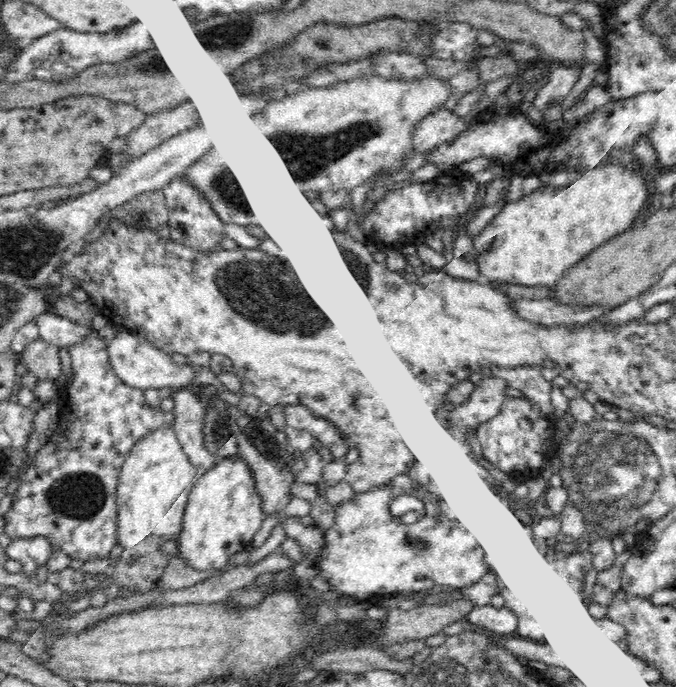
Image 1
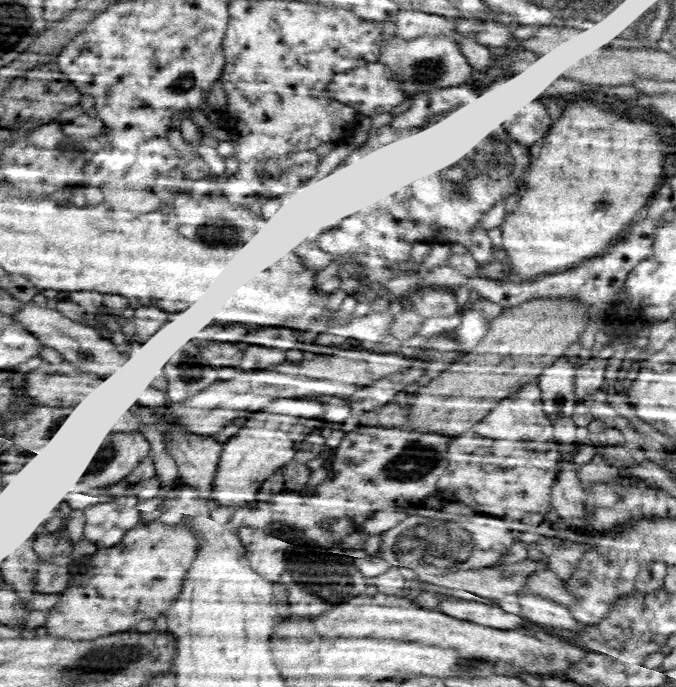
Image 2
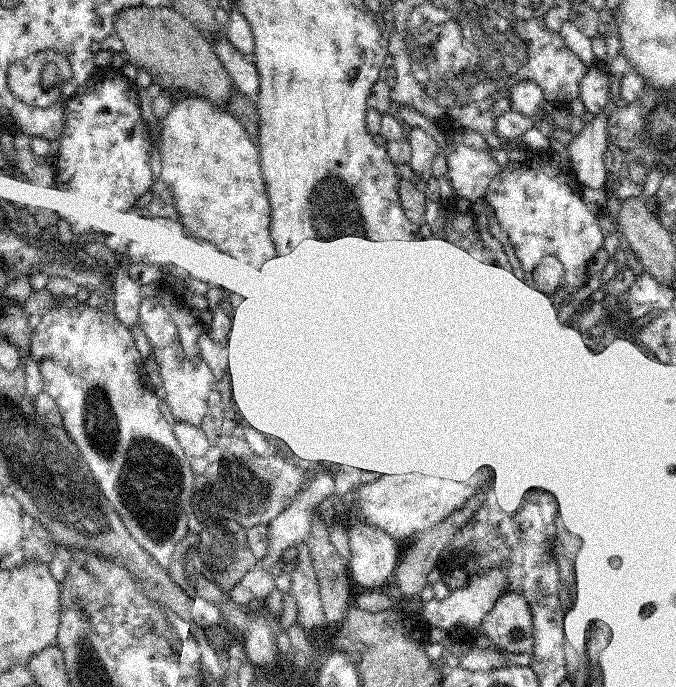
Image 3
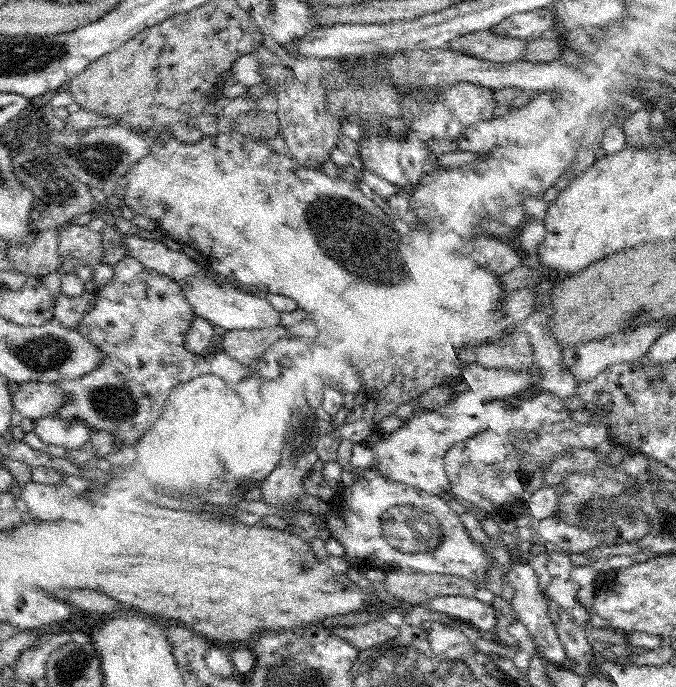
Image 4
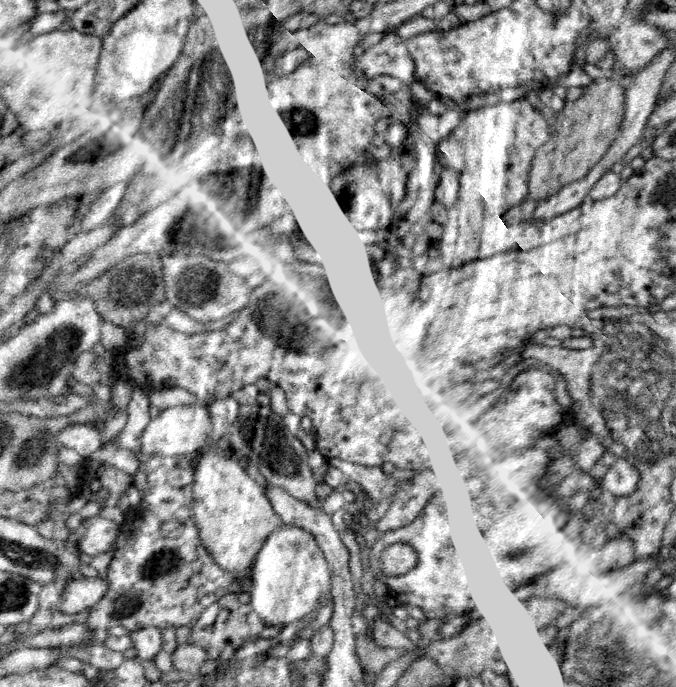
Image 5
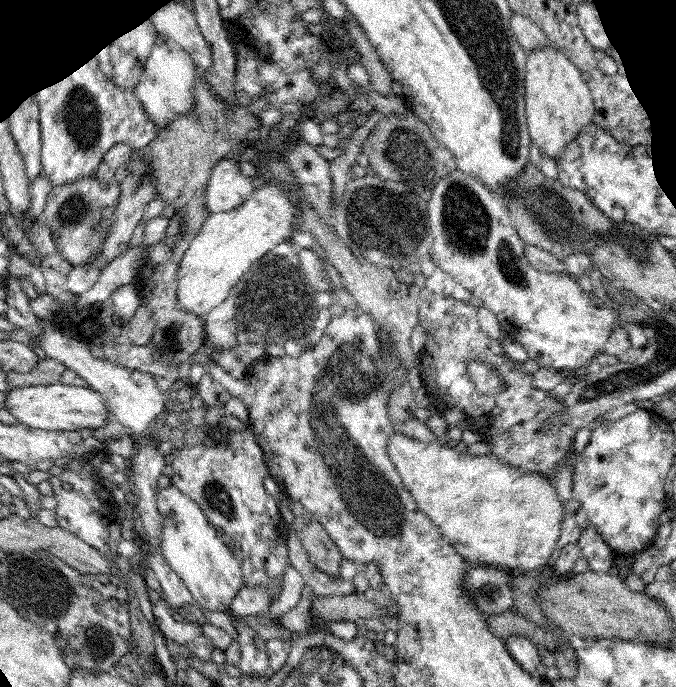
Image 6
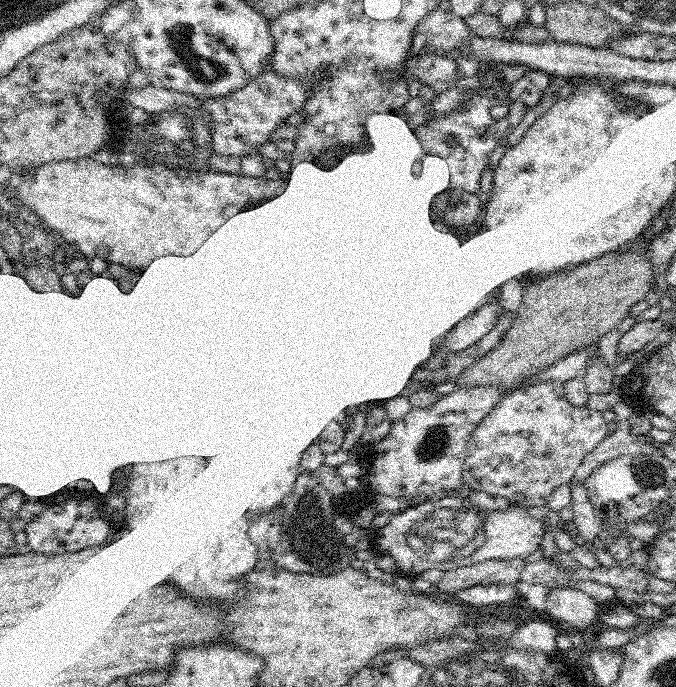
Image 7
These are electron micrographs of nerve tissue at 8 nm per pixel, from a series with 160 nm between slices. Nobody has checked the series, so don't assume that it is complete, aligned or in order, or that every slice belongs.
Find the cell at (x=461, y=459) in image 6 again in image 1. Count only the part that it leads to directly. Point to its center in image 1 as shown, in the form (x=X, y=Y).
(x=552, y=225)

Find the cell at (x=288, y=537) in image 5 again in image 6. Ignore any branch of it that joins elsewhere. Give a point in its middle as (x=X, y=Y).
(x=56, y=408)

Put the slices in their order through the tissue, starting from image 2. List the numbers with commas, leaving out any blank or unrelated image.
2, 7, 4, 1, 5, 3, 6

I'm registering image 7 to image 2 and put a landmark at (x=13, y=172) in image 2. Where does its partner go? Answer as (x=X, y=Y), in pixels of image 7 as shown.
(x=41, y=132)

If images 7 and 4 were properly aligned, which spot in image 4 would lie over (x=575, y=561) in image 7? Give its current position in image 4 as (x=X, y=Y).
(x=541, y=598)

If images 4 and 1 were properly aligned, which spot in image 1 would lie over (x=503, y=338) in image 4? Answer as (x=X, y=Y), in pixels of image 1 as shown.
(x=496, y=341)

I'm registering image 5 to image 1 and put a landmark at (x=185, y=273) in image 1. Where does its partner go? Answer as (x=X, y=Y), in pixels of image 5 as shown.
(x=205, y=323)

